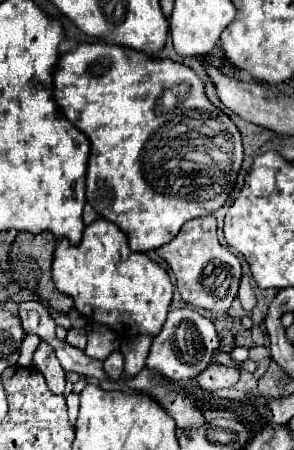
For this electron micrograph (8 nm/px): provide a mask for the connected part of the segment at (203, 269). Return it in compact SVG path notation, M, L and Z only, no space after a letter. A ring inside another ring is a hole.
M212 215L186 221L180 233L170 243L158 247L156 253L170 265L172 273L176 275L180 297L186 303L208 309L212 313L224 313L230 309L242 275L240 259L220 245L216 235L216 219Z

